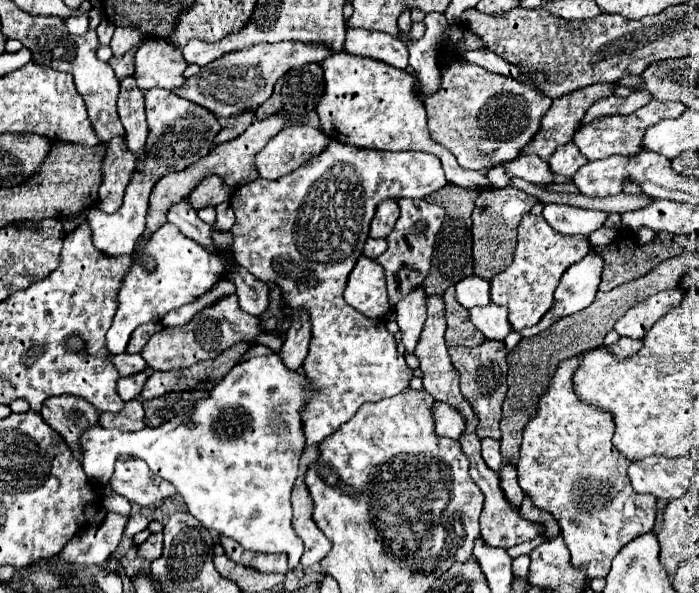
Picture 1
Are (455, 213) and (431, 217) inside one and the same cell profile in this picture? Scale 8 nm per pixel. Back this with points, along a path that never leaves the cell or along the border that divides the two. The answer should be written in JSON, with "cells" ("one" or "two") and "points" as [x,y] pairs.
{"cells":"two","points":[[427,198],[445,210],[444,223],[436,236],[434,251]]}

